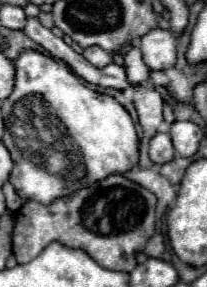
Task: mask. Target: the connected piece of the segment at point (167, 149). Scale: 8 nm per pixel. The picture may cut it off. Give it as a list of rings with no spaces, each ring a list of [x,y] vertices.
[[[157,133],[149,141],[149,157],[157,165],[163,165],[163,163],[167,163],[167,161],[171,161],[175,157],[175,149],[173,149],[169,133]]]

